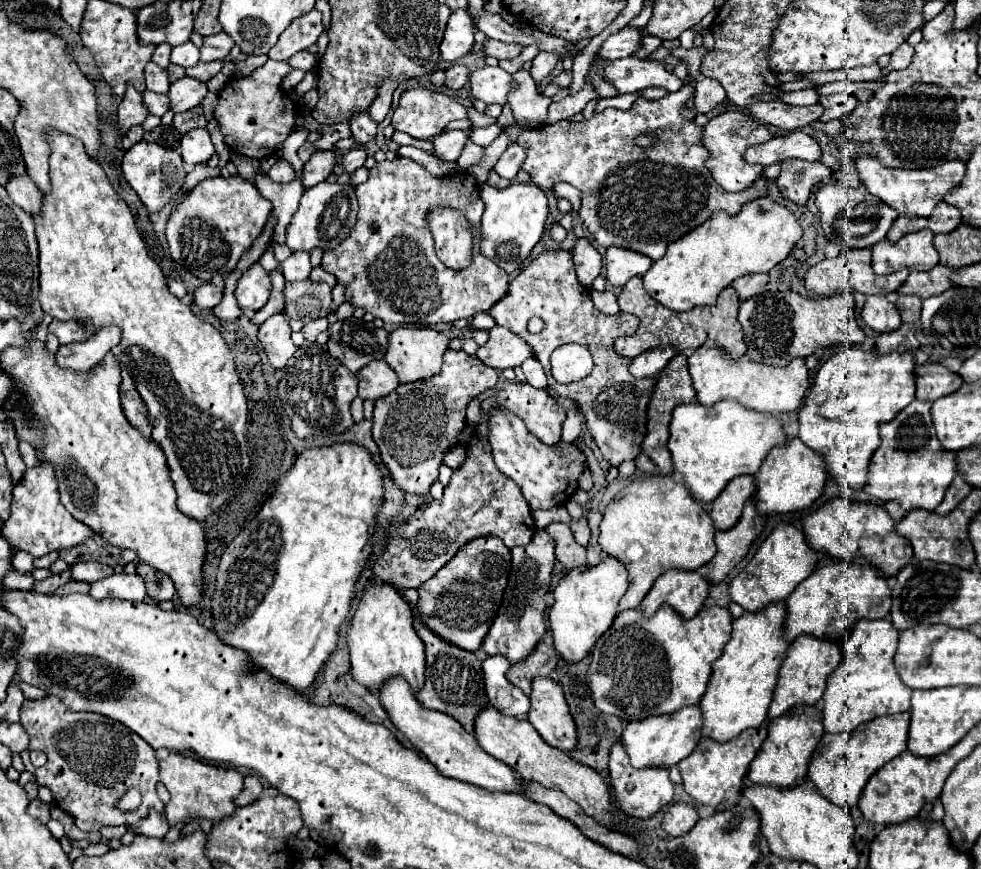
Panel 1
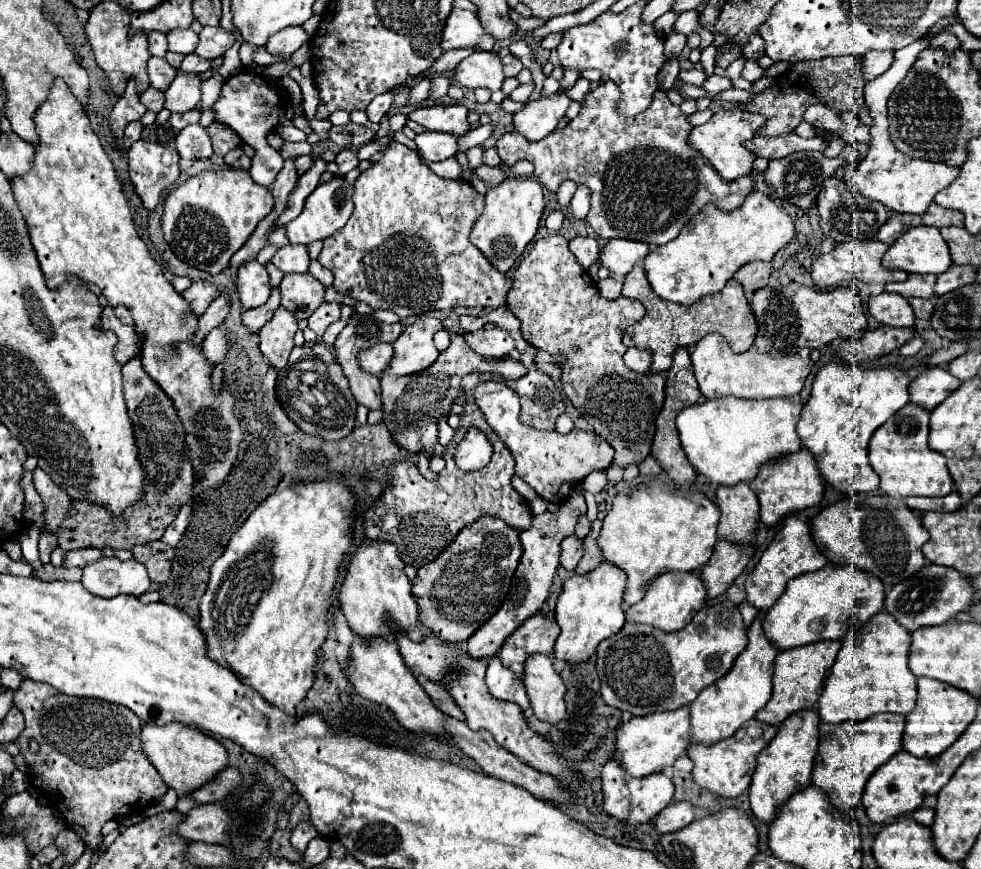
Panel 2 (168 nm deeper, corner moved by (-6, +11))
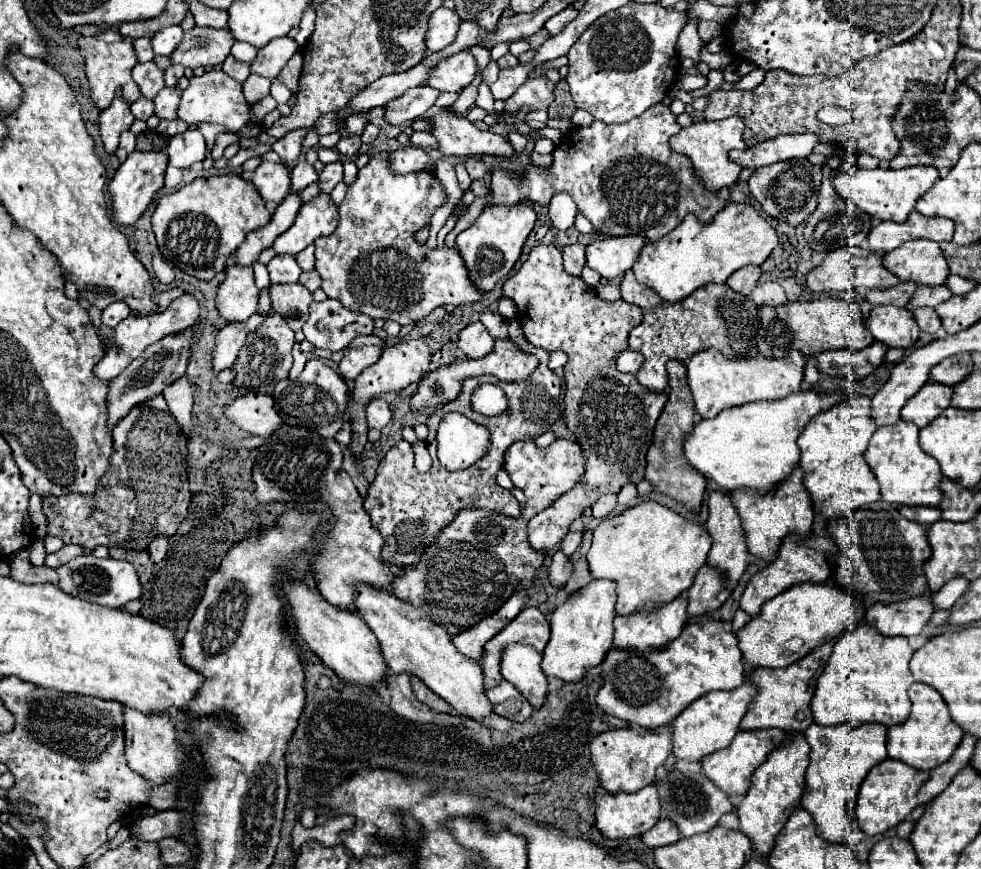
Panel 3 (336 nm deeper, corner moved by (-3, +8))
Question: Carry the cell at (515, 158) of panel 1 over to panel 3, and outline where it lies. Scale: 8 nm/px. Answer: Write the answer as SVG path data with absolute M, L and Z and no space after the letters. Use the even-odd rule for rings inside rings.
M467 158L465 160L465 166L467 166L467 172L469 172L469 176L473 180L475 178L483 178L487 174L487 166L481 160L477 160L477 158Z

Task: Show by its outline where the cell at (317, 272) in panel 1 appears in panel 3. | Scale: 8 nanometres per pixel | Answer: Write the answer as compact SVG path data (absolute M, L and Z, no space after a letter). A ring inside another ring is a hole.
M317 270L303 272L303 274L301 274L301 278L299 278L299 282L301 282L303 286L311 288L311 292L315 292L317 288L321 288L321 276L319 276L319 272L317 272Z

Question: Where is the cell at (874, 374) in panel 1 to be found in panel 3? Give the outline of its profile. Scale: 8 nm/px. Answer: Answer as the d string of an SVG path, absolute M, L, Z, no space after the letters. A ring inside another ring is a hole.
M855 396L815 414L799 434L797 444L801 448L799 466L803 470L803 484L811 494L815 510L825 518L843 516L881 498L877 480L863 460L863 452L875 430L877 424L871 420L871 398Z

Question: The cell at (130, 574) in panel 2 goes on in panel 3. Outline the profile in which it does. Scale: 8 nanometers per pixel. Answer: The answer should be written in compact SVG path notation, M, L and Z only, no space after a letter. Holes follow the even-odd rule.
M83 554L69 564L63 564L63 568L57 570L59 574L59 588L65 592L87 600L95 602L99 606L109 606L109 608L121 608L129 600L135 600L141 596L141 582L135 572L135 568L127 560L115 560L115 558L95 558L93 554Z

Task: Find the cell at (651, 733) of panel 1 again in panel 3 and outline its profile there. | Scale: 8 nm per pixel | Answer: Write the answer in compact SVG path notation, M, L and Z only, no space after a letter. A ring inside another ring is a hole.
M671 724L667 728L623 728L607 730L591 742L591 760L599 774L599 784L607 792L637 792L655 782L655 770L671 754Z

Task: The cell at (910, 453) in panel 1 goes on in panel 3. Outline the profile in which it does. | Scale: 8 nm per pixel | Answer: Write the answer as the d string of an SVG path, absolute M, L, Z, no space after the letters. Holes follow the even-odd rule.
M897 420L891 426L879 428L869 440L869 448L865 450L865 462L873 470L881 498L889 504L907 504L907 506L937 506L943 498L939 488L941 484L941 468L935 458L925 454L917 440L919 428L907 420Z

